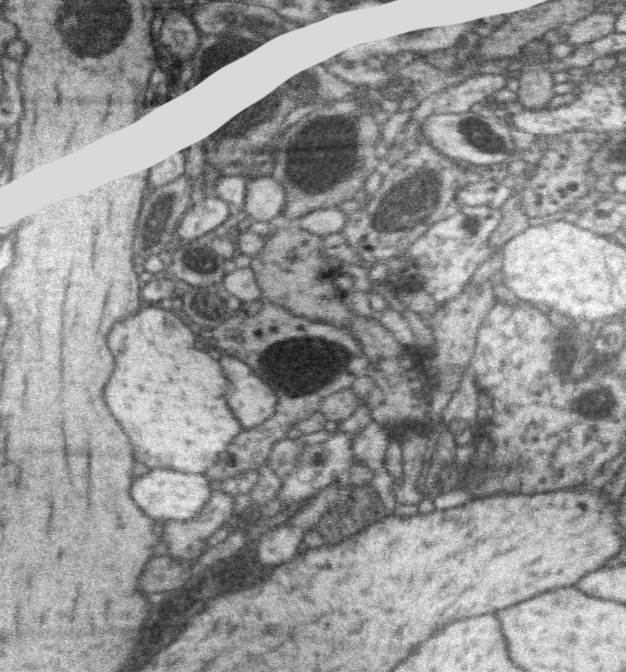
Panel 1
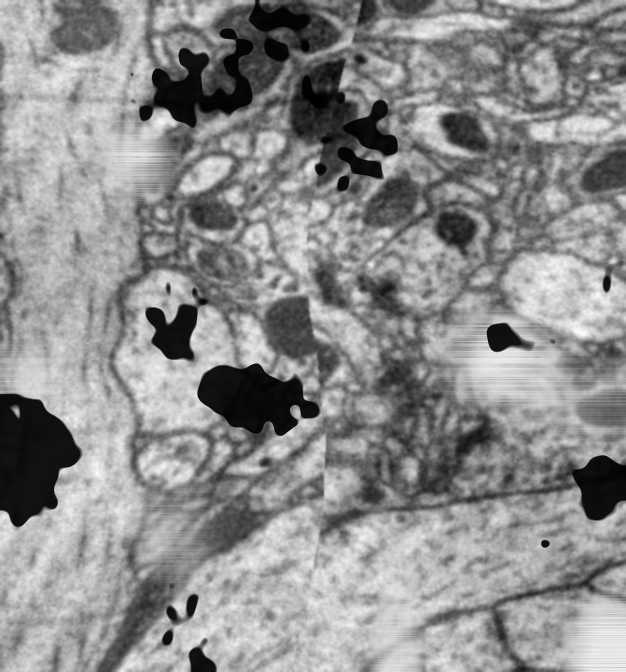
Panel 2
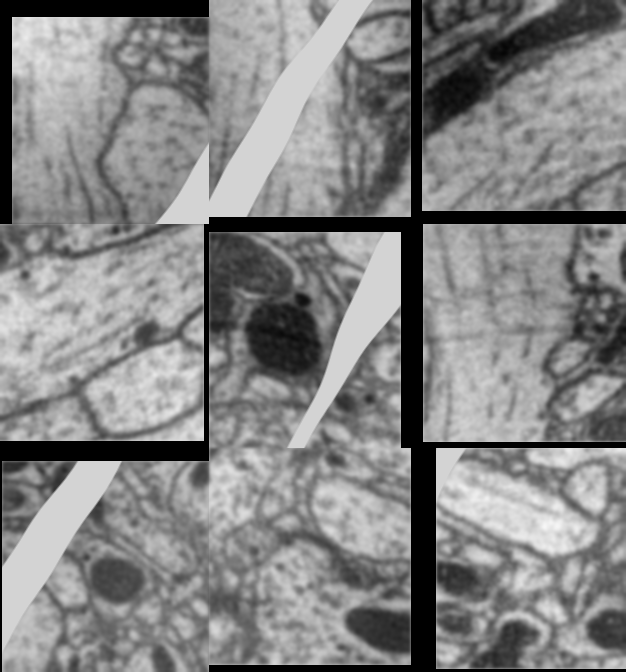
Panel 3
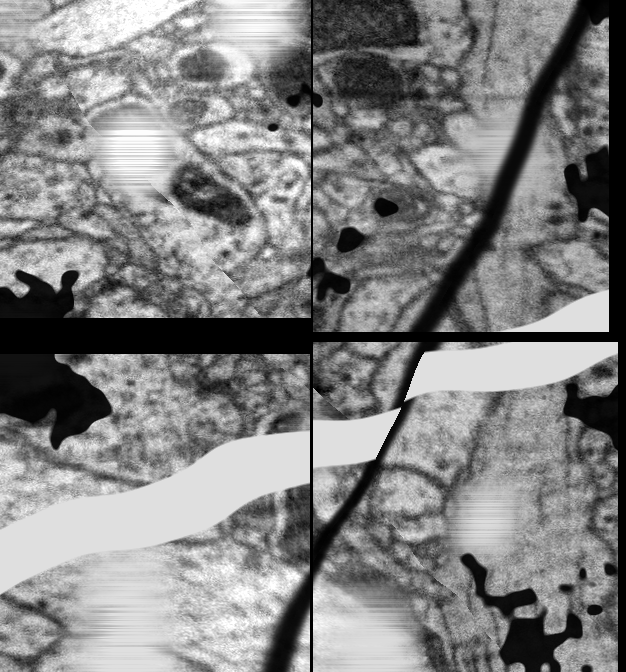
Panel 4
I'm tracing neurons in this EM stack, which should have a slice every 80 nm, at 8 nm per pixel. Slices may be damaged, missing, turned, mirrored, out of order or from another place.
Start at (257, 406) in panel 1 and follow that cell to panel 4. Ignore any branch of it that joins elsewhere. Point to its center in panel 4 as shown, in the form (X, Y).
(371, 313)

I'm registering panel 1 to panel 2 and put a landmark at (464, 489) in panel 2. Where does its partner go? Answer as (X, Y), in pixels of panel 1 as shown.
(463, 488)

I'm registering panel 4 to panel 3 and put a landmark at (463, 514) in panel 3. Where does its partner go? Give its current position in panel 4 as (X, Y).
(182, 4)

